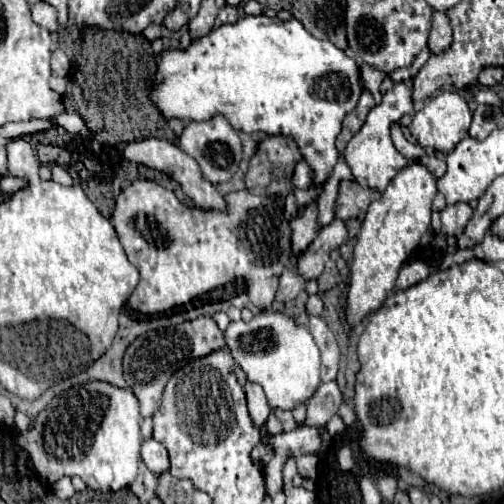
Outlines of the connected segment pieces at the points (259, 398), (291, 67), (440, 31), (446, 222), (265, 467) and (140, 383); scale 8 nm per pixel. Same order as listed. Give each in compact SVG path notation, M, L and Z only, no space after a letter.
M247 383L245 385L245 395L247 395L247 409L249 409L249 417L253 421L255 427L263 427L269 413L271 413L271 407L267 403L267 397L263 393L263 389L255 383Z
M247 15L235 23L215 27L211 33L191 41L187 49L177 47L161 51L157 57L155 89L149 93L149 97L165 119L177 117L183 121L207 121L215 113L221 113L235 129L243 133L261 131L267 135L287 135L295 139L311 167L311 185L323 187L339 157L335 139L341 131L341 121L357 105L361 91L359 65L331 41L315 39L297 19L281 21L267 15Z
M435 11L433 13L433 27L431 27L431 35L429 35L429 51L431 53L443 53L453 41L453 31L451 31L451 23L449 17L445 13Z
M455 203L455 205L447 205L441 211L441 221L443 221L443 233L445 235L461 235L465 231L465 225L469 223L473 215L473 209L467 203Z
M297 427L289 433L265 435L251 451L251 459L259 465L265 477L265 487L271 497L275 497L281 487L281 469L289 457L299 457L307 453L321 455L323 447L319 441L319 427Z
M197 317L193 321L185 321L175 327L159 329L159 331L147 331L139 335L125 351L123 357L123 373L129 389L135 393L141 415L151 417L155 409L161 405L161 393L169 381L169 377L183 365L187 365L193 359L205 357L217 349L223 349L223 331L219 331L217 323L211 317Z

